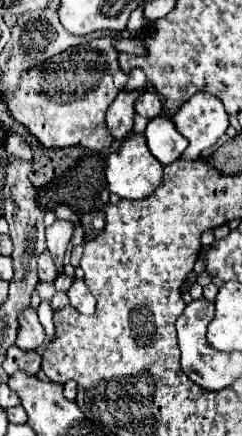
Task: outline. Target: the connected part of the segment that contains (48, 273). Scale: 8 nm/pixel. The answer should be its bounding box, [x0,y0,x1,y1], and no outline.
[39,250,59,282]

